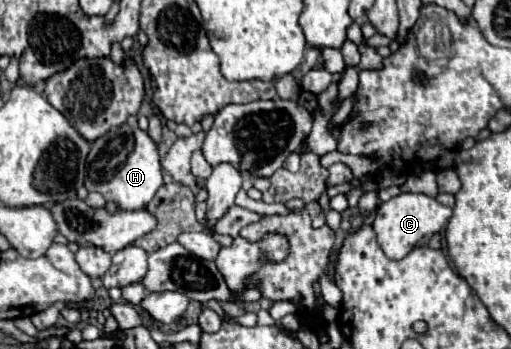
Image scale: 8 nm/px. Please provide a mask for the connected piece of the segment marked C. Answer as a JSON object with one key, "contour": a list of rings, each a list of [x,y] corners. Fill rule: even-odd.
{"contour":[[[404,192],[404,194],[398,194],[396,198],[390,198],[376,210],[376,218],[374,218],[372,226],[374,226],[378,244],[384,250],[384,254],[390,260],[402,260],[414,248],[426,246],[428,240],[432,238],[432,234],[444,230],[450,216],[452,216],[452,208],[438,204],[434,198],[430,198],[426,194]]]}

